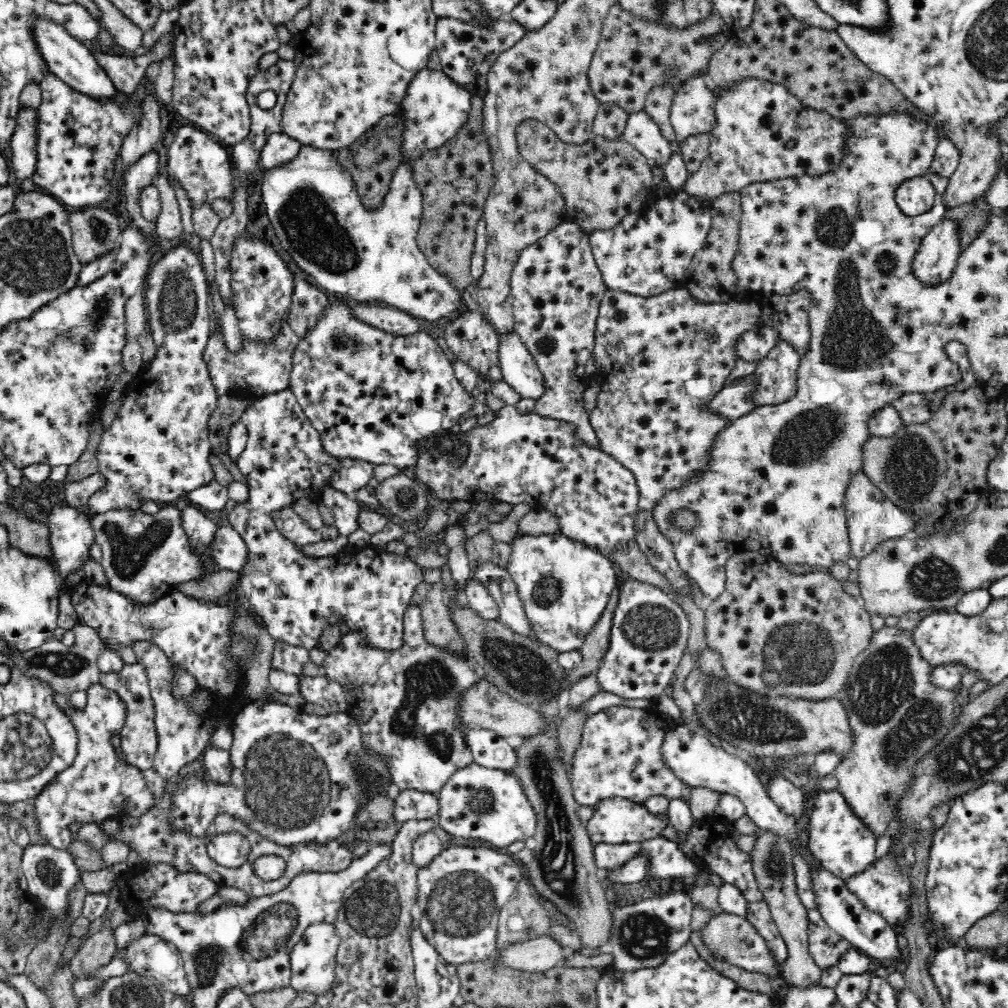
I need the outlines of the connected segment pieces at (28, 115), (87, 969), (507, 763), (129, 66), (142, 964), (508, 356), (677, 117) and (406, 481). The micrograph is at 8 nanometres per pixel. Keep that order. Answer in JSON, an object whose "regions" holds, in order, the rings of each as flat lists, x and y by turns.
{"regions":[[[20,105,11,138,12,157,8,161,10,169,21,182,33,178,37,169,39,126,38,106]],[[102,928,97,934,83,942,75,957,68,964,74,982,92,978,103,966,110,964,116,955,113,938,111,930]],[[472,727,465,730,473,759,484,768,513,771,519,764,516,748,513,748,506,737,482,727]],[[170,33,159,38,159,41,154,46,150,54,140,55,139,57,128,57,118,54,108,54,103,52,100,46,95,41,90,42,92,44,90,50,93,52,94,58,98,61,98,64,108,79,115,86,115,88,125,90,126,93,134,93,136,86,142,82,144,78,147,66,153,60,160,60,160,56,168,50,166,45,166,38]],[[145,934,130,945,121,958,129,958,131,969,142,976,155,978,165,988,178,995,182,1002,188,1001,191,986,182,966,182,957,172,944]],[[512,334,508,338,500,338,500,367,504,382,517,390,524,399,537,401,546,394,544,374,540,371,530,351,519,340,518,334]],[[702,76,693,78,683,87,674,93,669,112,669,121,675,136,682,141,700,132,708,133,714,120,714,113,710,111,713,96]],[[398,473,378,484,372,493,397,521,413,521,421,511,426,510,428,487]]]}

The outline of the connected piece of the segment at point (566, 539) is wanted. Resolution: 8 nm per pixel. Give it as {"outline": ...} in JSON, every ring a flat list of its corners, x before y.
{"outline":[[561,531,543,535,521,533,513,538,512,547,507,569,516,584,530,632,561,653,581,650,590,629,600,618,611,592,620,584,620,573,616,564,600,548,578,542]]}

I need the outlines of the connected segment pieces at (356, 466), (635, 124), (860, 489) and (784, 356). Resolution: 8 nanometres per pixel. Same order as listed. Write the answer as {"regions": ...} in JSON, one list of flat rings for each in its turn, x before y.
{"regions":[[[344,459,337,473,334,473,331,486,348,498,356,498,356,490,365,488,373,477,373,463,366,460]],[[644,107,627,112,624,130,619,138,632,144,649,162,664,165,672,152,671,141,663,135,660,123,649,116]],[[865,473,857,474,851,480,846,506,850,544,858,559,871,555,881,542,909,535,912,523,910,515,906,515,906,511,902,511,890,499,884,498,882,492,868,481]],[[780,340,762,360,757,372,761,387,757,404,778,404,794,396,802,354,788,340]]]}

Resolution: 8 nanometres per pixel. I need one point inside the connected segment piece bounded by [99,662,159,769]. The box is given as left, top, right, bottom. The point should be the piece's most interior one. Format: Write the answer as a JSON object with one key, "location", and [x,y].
{"location":[138,739]}

